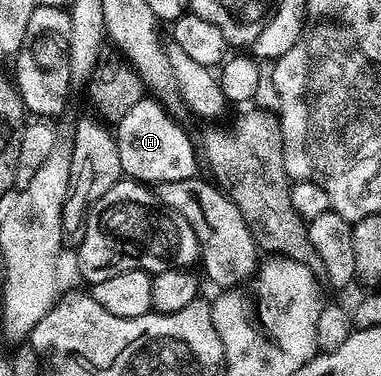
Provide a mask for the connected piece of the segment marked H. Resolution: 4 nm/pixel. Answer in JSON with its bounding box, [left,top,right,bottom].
[114,99,199,186]

